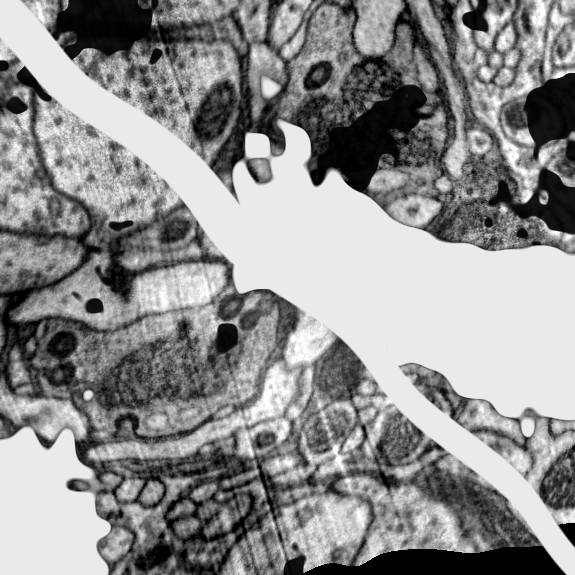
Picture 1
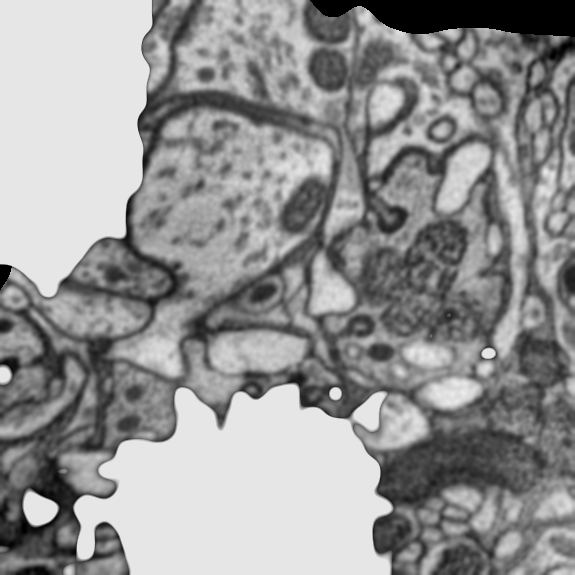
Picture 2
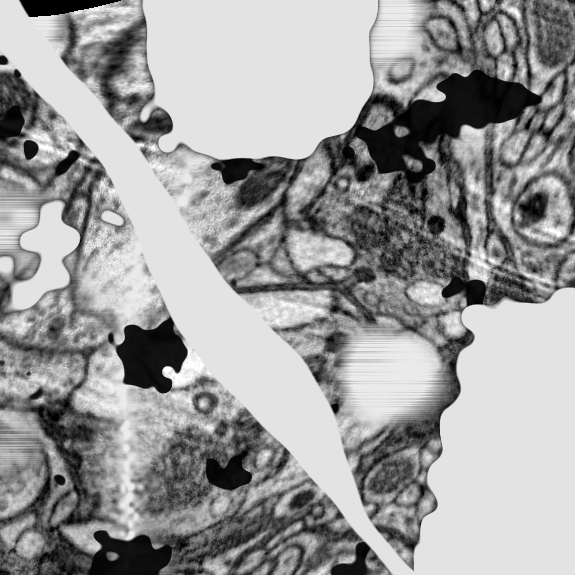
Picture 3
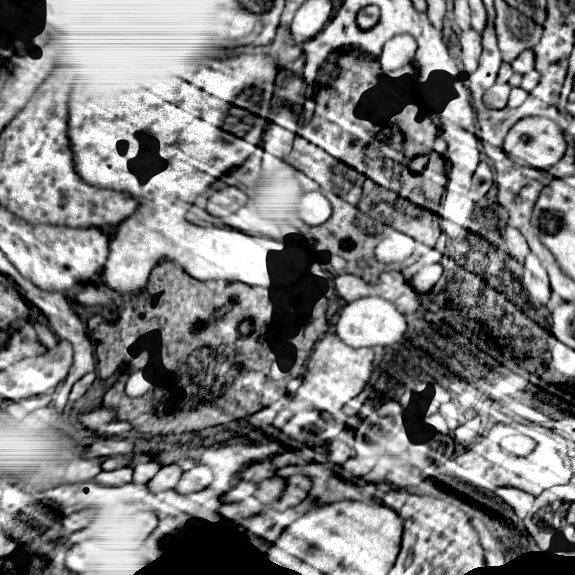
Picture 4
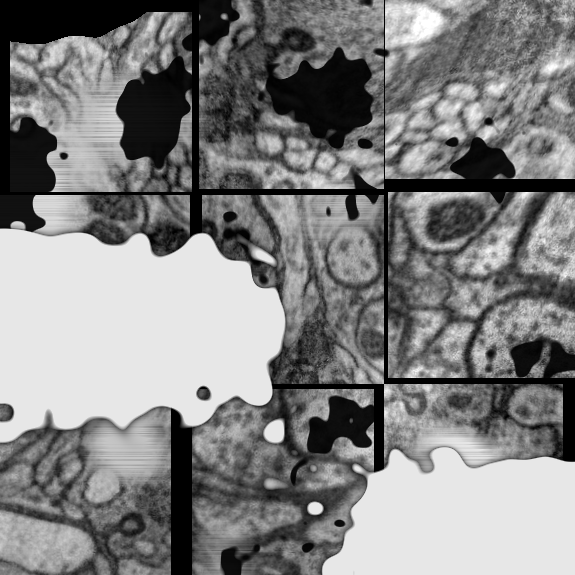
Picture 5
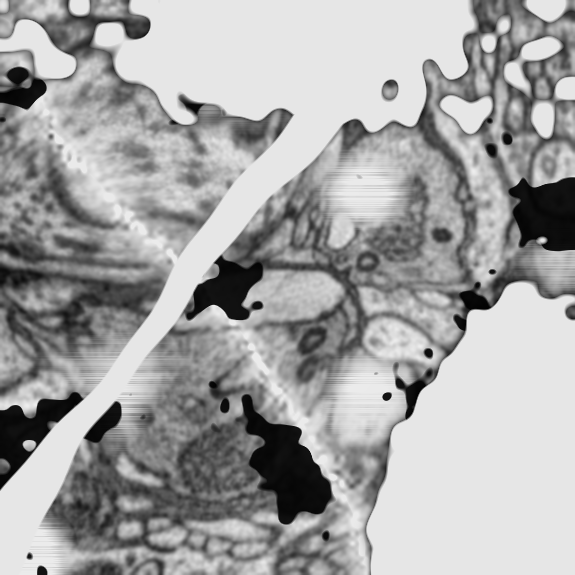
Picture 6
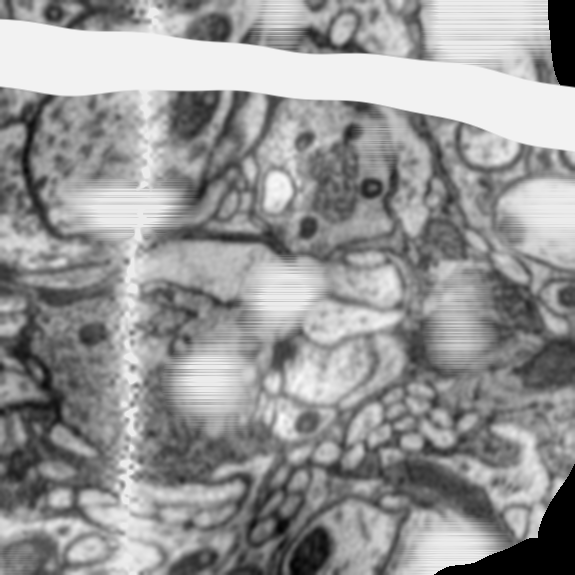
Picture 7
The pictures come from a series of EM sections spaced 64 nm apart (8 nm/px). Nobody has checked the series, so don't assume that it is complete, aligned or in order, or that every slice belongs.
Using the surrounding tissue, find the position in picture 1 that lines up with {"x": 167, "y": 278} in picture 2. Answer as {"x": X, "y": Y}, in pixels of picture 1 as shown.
{"x": 89, "y": 217}

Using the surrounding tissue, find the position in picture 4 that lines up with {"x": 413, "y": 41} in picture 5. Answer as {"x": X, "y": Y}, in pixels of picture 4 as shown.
{"x": 387, "y": 341}

